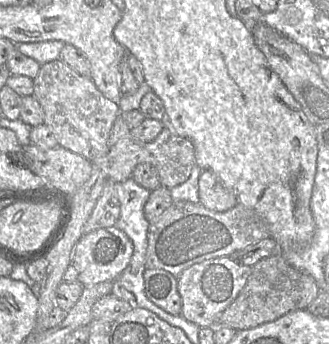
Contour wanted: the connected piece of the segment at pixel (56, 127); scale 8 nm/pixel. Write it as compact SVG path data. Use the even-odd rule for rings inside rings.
M58 59L41 65L33 83L33 96L43 110L44 124L52 129L59 146L90 162L108 153L109 134L120 108L103 96L91 78L81 76Z

